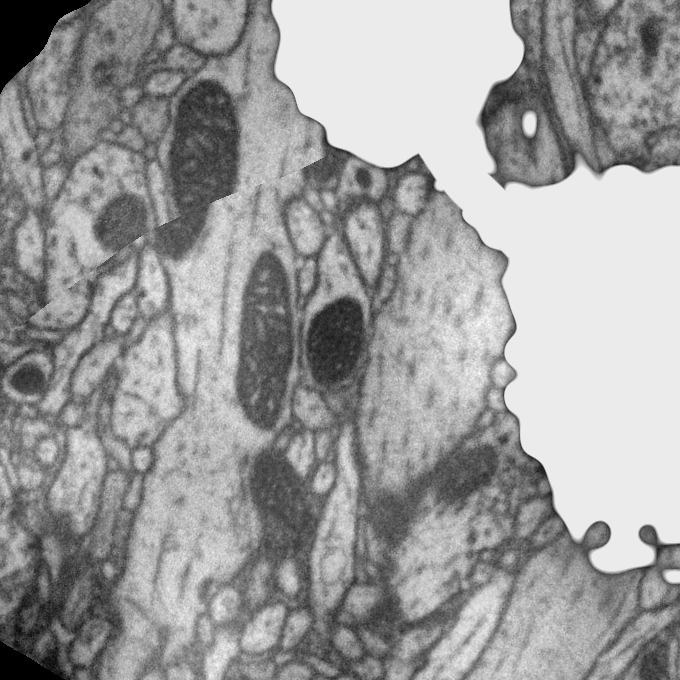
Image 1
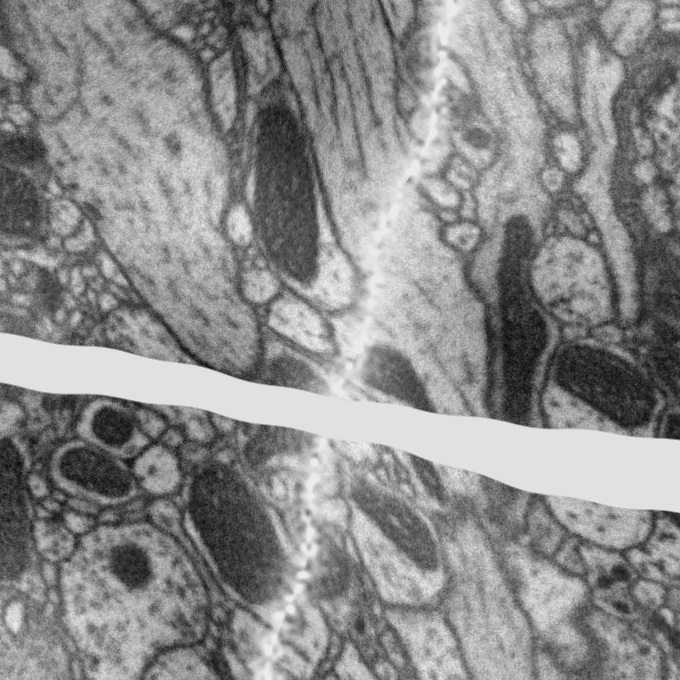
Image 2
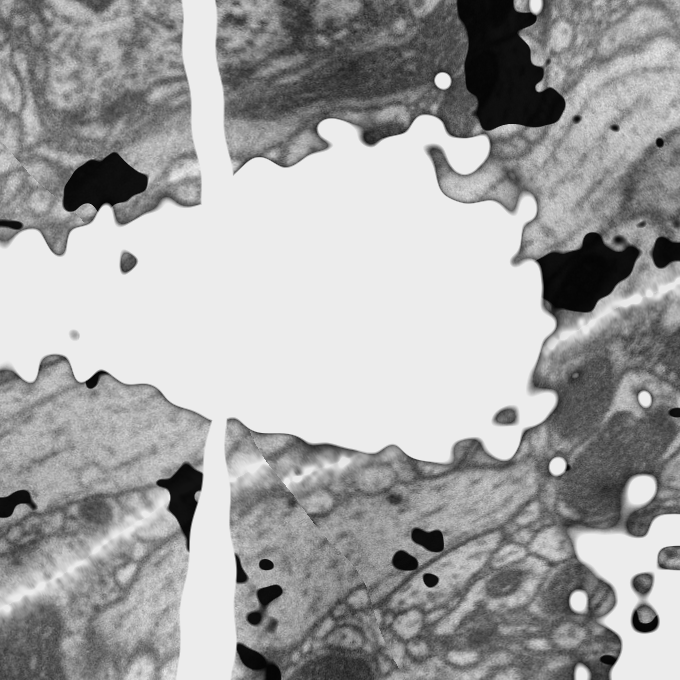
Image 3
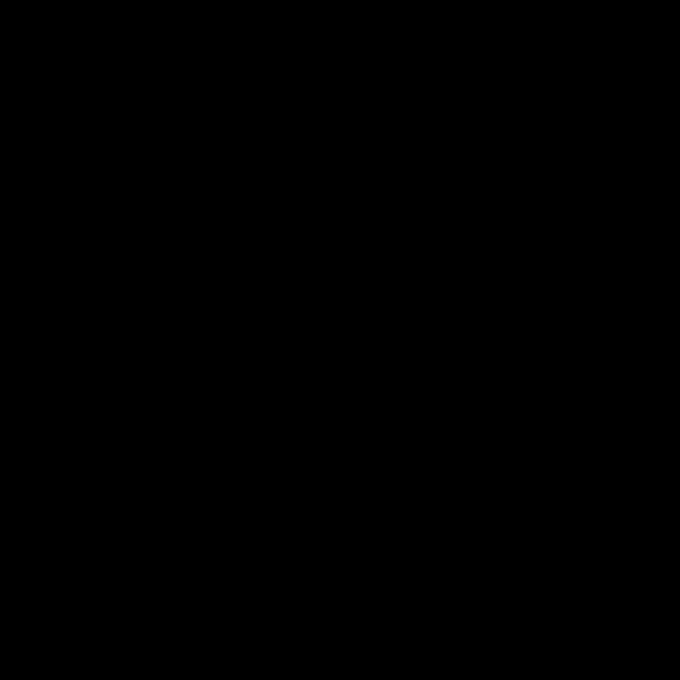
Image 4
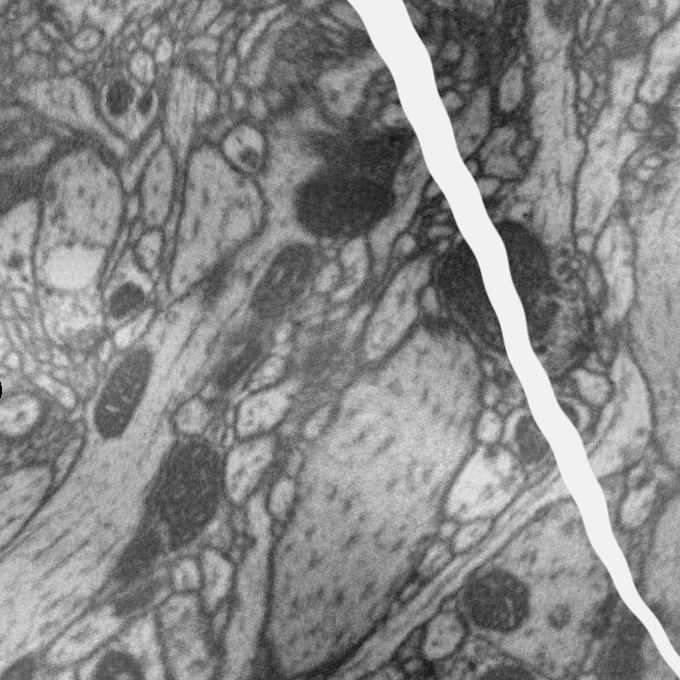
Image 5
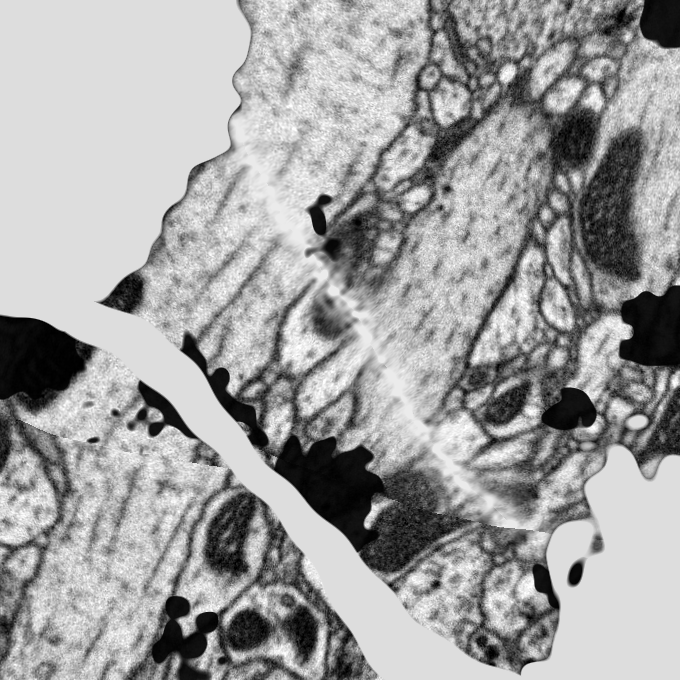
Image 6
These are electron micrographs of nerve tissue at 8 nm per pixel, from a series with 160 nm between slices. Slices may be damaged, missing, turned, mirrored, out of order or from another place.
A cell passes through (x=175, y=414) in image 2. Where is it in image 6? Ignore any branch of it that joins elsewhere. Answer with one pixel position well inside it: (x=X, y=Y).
(x=518, y=323)

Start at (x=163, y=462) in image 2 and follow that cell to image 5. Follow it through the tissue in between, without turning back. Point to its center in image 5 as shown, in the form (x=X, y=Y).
(x=490, y=483)

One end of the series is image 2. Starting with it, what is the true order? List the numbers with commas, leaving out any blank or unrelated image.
2, 3, 6, 1, 5

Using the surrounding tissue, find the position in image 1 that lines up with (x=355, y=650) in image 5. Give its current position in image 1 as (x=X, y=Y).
(x=570, y=112)

